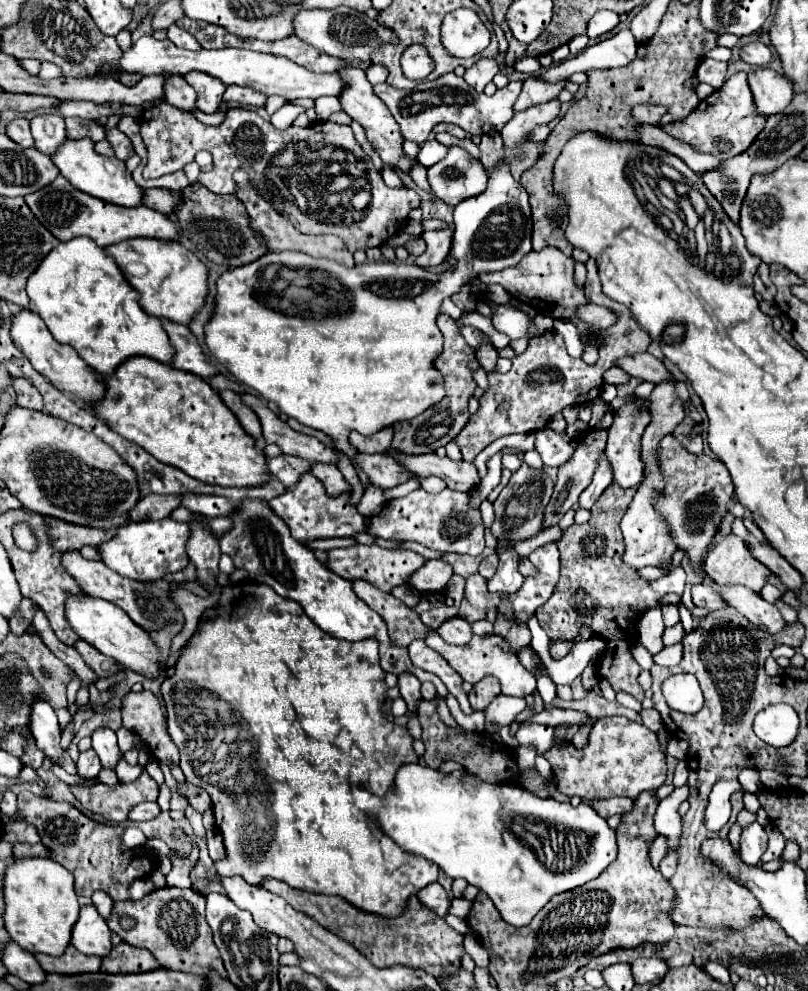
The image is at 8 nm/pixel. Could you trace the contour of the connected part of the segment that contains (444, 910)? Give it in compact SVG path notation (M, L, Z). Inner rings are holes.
M433 882L433 884L429 884L427 888L421 890L421 902L423 902L425 906L431 906L431 908L433 908L433 904L435 904L435 914L441 916L441 918L445 918L445 916L449 914L451 900L449 900L447 892L443 890L443 886L437 884L437 882Z

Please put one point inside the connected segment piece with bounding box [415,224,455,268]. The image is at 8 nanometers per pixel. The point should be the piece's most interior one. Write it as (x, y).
(439, 242)

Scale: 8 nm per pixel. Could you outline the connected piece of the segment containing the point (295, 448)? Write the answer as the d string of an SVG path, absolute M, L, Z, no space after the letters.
M265 404L253 406L257 412L261 426L263 426L263 438L267 444L279 444L285 454L303 458L311 464L337 464L339 456L331 446L325 446L313 436L295 432L287 422L283 422L279 416L275 416Z

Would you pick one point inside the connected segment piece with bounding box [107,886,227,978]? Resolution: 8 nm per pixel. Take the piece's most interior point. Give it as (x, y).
(171, 924)

